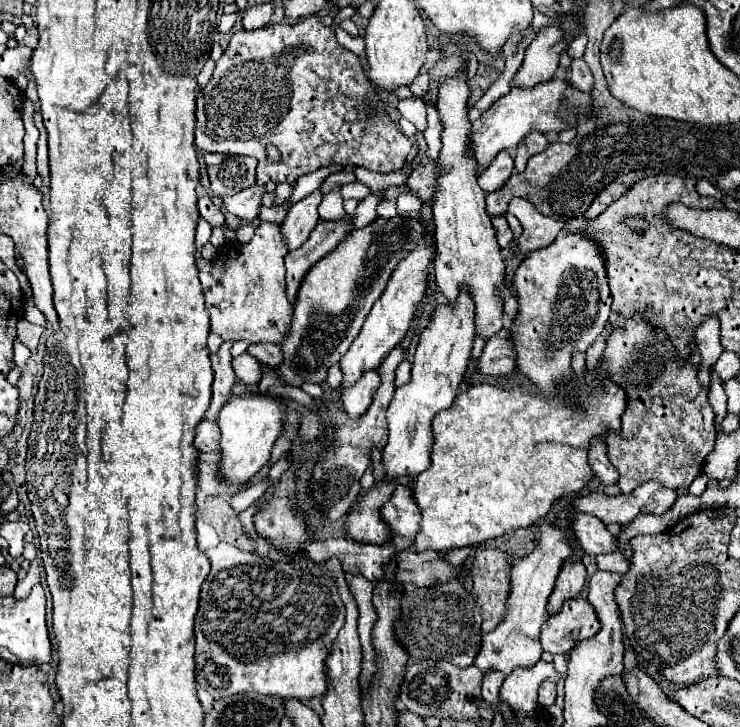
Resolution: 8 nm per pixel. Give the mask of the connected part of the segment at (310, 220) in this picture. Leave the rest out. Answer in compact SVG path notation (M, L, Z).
M316 189L302 201L298 201L294 207L290 207L284 223L282 223L282 235L288 243L288 249L298 249L306 243L310 231L318 223L318 205L322 201L322 191Z

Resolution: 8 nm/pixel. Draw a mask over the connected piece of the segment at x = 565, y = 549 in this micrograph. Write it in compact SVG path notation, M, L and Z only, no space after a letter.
M550 513L546 519L538 523L540 527L540 539L536 549L516 561L510 569L510 593L508 593L508 607L502 617L502 623L490 633L482 637L482 647L480 653L474 659L474 665L488 673L492 669L502 671L504 675L510 675L512 669L516 667L532 667L540 661L542 657L542 647L538 645L538 633L542 623L546 621L546 605L548 597L554 589L554 581L562 569L562 565L572 557L574 549L570 541L566 539L566 533L560 527L554 527L556 517Z

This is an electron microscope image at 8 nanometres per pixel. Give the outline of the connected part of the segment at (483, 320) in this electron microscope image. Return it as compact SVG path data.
M464 75L442 79L438 89L436 109L442 119L442 149L440 149L440 173L438 185L434 191L434 223L436 223L436 261L434 261L434 277L440 291L446 295L448 303L456 303L456 297L462 289L472 295L474 313L476 313L476 335L482 339L490 339L502 329L502 299L498 297L498 289L504 285L506 263L502 259L500 245L496 243L490 217L486 215L484 193L476 183L476 167L474 159L470 161L470 127L472 123L466 117L468 111L468 79Z

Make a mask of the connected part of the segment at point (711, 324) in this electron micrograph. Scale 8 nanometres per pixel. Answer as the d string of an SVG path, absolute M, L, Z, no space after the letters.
M708 317L698 329L696 329L696 347L702 355L702 363L698 367L698 379L700 385L710 389L712 383L712 365L718 361L722 353L720 345L720 325L716 317Z

